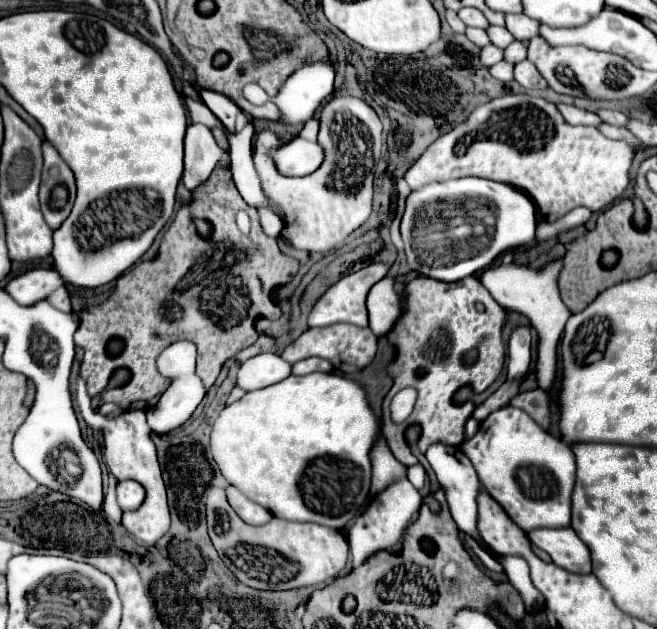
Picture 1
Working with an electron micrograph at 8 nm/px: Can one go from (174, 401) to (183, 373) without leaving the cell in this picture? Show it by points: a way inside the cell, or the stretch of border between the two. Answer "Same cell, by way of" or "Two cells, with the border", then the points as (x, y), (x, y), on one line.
Same cell, by way of (181, 387)

